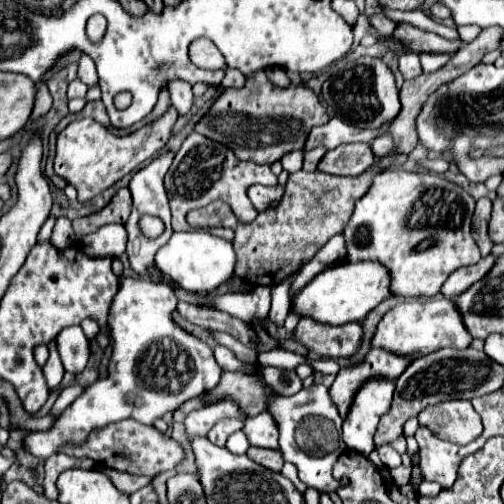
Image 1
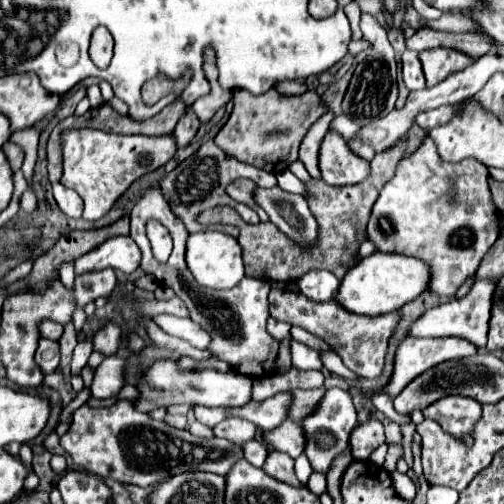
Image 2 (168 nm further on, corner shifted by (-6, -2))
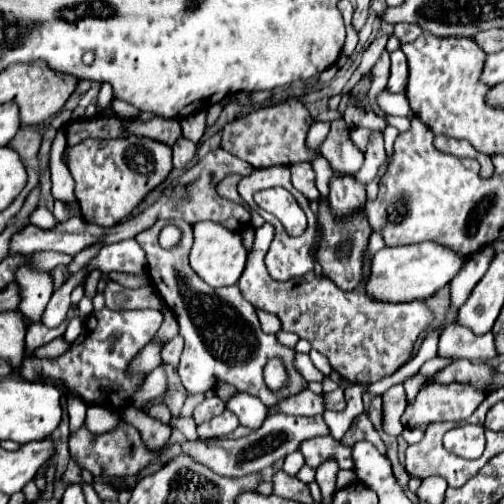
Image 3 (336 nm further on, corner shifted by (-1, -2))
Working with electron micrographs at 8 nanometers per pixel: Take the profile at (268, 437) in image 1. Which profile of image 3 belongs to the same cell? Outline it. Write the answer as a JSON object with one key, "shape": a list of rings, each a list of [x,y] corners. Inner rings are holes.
{"shape":[[[322,436],[322,438],[308,440],[306,444],[302,444],[300,452],[304,454],[306,464],[310,468],[318,468],[326,460],[336,460],[338,466],[346,468],[346,470],[354,468],[352,446],[344,446],[340,440],[334,440],[332,436]]]}

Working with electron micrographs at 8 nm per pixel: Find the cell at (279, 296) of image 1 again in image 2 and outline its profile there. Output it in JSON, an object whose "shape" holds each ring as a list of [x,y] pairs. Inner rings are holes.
{"shape":[[[291,338],[291,354],[293,354],[293,368],[297,370],[321,370],[323,366],[317,352],[313,352],[309,346],[293,338]]]}

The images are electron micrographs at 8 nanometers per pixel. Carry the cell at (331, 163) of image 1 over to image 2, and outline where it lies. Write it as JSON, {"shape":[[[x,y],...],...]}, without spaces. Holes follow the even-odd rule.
{"shape":[[[329,129],[319,154],[321,178],[331,186],[357,184],[369,176],[369,162],[357,156],[347,142]]]}

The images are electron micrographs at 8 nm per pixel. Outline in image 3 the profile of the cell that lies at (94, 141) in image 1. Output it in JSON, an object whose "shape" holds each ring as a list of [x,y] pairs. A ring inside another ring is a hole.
{"shape":[[[142,136],[126,138],[88,138],[68,148],[68,168],[76,182],[76,200],[82,220],[98,226],[114,226],[128,218],[138,204],[160,186],[172,172],[172,148]]]}

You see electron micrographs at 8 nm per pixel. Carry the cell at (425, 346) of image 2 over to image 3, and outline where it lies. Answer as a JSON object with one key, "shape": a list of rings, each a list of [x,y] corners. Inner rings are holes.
{"shape":[[[452,324],[448,326],[438,344],[438,356],[450,356],[450,358],[466,358],[470,362],[474,360],[492,360],[498,356],[494,346],[492,332],[486,332],[482,336],[474,334],[470,328]]]}

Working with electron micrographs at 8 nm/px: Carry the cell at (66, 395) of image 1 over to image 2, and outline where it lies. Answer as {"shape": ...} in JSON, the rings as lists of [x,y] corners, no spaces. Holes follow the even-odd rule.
{"shape":[[[109,356],[101,362],[95,370],[95,378],[91,384],[91,396],[95,398],[109,398],[119,392],[123,382],[123,368],[125,360],[121,356]]]}

